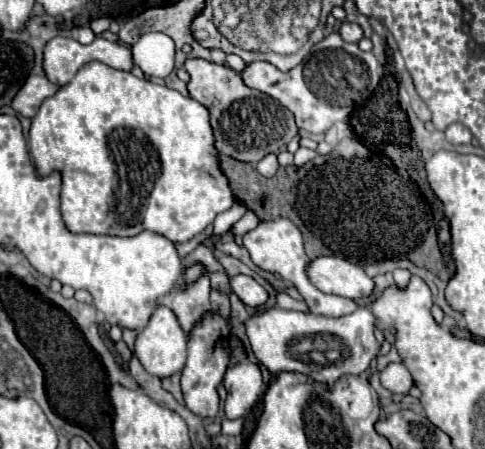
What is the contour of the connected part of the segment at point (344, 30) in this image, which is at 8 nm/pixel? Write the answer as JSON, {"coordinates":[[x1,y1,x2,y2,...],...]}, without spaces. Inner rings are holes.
{"coordinates":[[347,21,339,25,337,33,341,35,341,39,343,39,343,41,349,41,349,43,357,43,357,41,363,37,361,27,359,27,359,25,355,25,355,23,347,23]]}

